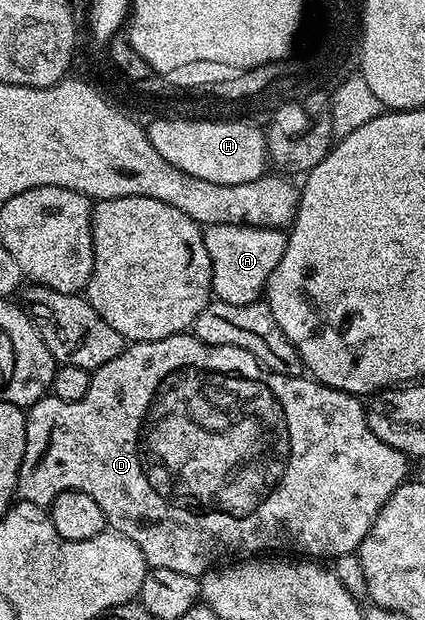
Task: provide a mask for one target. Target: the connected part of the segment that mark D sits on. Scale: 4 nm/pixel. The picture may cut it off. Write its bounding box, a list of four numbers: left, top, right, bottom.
[17,331,409,577]

